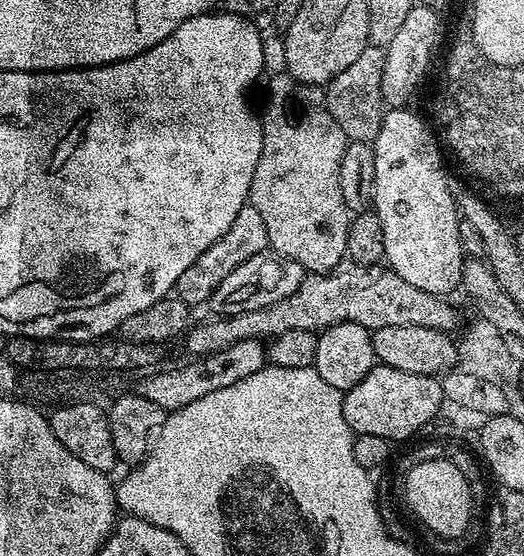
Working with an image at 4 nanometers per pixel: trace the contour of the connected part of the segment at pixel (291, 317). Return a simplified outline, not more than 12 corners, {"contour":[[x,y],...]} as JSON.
{"contour":[[386,265],[308,273],[293,296],[208,317],[190,357],[342,322],[455,332],[446,297]]}

